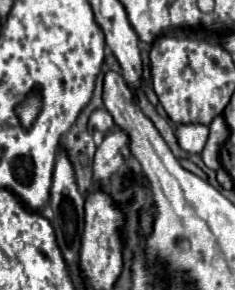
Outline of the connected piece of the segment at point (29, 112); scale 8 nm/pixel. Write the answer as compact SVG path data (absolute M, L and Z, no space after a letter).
M34 95L26 97L26 101L24 101L16 111L18 111L18 117L20 117L22 125L24 125L24 127L30 127L30 125L34 123L38 111L40 111L40 101L38 101L38 97L34 97Z

